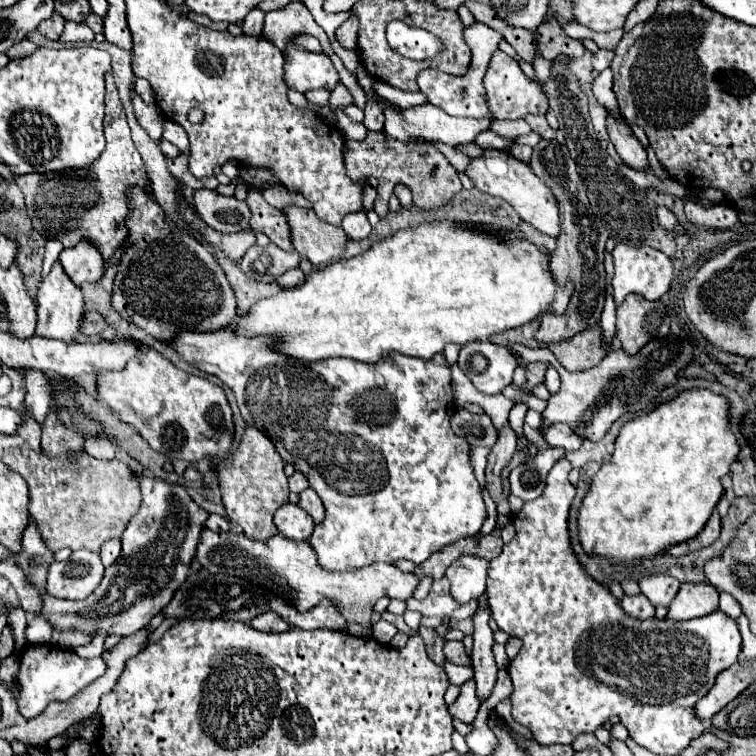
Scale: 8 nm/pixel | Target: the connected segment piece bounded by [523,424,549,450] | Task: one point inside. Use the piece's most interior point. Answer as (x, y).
(533, 436)

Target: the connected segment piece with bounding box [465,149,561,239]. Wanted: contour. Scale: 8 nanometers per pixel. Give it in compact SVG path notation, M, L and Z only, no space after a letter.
M487 149L481 157L471 159L465 173L477 189L505 199L521 215L521 219L527 221L529 225L533 225L537 231L541 231L549 237L555 237L555 239L559 237L561 223L559 223L557 199L551 193L551 189L537 175L533 175L529 165L525 165L523 161L515 159L509 153L503 153L503 151L497 151L497 149Z

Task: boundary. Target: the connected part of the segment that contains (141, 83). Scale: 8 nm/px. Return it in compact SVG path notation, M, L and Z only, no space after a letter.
M135 79L135 91L143 99L143 103L147 103L147 105L153 105L155 103L153 89L151 89L151 85L145 79Z

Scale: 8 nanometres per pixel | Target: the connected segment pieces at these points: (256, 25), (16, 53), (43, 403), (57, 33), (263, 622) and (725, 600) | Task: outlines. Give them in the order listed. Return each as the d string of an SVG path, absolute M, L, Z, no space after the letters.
M255 7L243 21L243 33L259 37L263 31L263 17L265 17L265 13L259 7Z
M23 39L23 41L15 43L11 49L7 49L7 53L5 53L5 55L7 55L9 59L15 59L15 57L25 57L25 55L29 55L33 49L35 49L35 43L31 43L31 41Z
M25 371L27 379L27 395L25 395L25 411L39 423L43 425L45 415L51 406L52 385L49 377L43 371Z
M55 13L53 17L49 17L49 19L41 21L41 23L39 23L39 27L37 27L37 31L39 31L41 35L45 35L47 39L57 41L57 39L61 37L61 33L63 33L63 25L65 25L65 21Z
M267 611L259 617L255 617L251 621L251 627L257 629L257 631L263 631L263 633L283 633L283 631L289 631L289 623L285 623L277 613L273 611Z
M721 593L719 595L719 611L723 611L725 615L737 619L741 615L741 605L733 597L729 597L727 593Z

